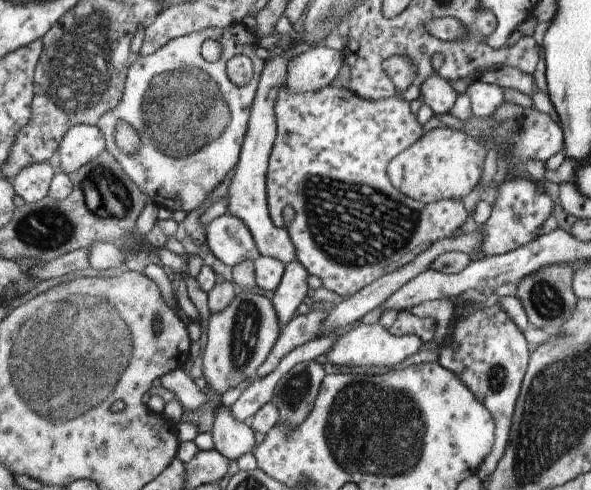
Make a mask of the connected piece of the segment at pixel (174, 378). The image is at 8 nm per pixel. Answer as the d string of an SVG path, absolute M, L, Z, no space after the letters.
M180 367L160 378L161 386L170 390L185 410L194 410L206 400L191 377Z

